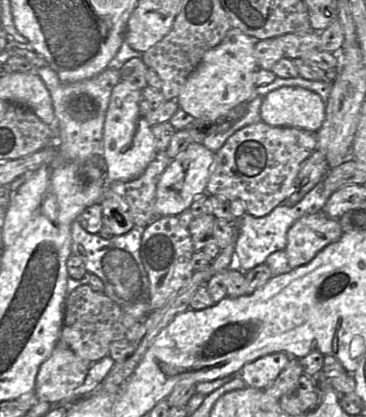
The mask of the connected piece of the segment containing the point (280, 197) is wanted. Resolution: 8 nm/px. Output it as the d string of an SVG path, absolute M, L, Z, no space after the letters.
M262 121L245 126L231 135L215 153L206 193L229 201L241 199L246 203L248 214L263 217L289 197L303 162L316 148L315 132L270 126Z

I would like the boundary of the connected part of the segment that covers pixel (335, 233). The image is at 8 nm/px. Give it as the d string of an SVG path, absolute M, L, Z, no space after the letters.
M323 211L302 216L287 232L285 251L289 266L294 269L309 263L342 234L339 219L330 218Z

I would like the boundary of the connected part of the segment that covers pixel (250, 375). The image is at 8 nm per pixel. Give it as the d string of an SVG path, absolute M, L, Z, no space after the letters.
M277 352L246 363L241 378L249 387L267 388L279 376L291 359L287 353Z

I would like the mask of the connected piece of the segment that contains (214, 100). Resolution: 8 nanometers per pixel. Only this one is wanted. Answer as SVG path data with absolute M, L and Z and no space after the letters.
M230 28L220 44L208 50L182 87L177 103L186 113L197 118L214 119L255 94L255 74L259 69L255 57L255 39L236 28Z

